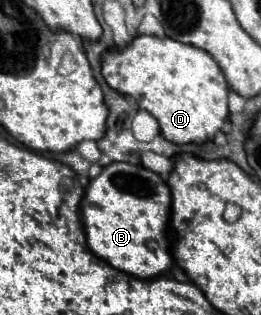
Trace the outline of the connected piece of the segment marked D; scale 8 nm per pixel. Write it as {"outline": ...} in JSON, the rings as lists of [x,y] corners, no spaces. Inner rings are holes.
{"outline":[[[138,35],[128,47],[108,51],[102,59],[102,75],[106,83],[112,85],[112,89],[120,91],[122,95],[132,95],[140,109],[152,113],[160,123],[162,135],[176,145],[186,145],[186,143],[202,145],[206,141],[212,141],[214,135],[222,131],[222,125],[230,115],[228,111],[230,87],[218,63],[206,51],[192,45],[184,45],[168,37],[160,39],[152,35]]]}

